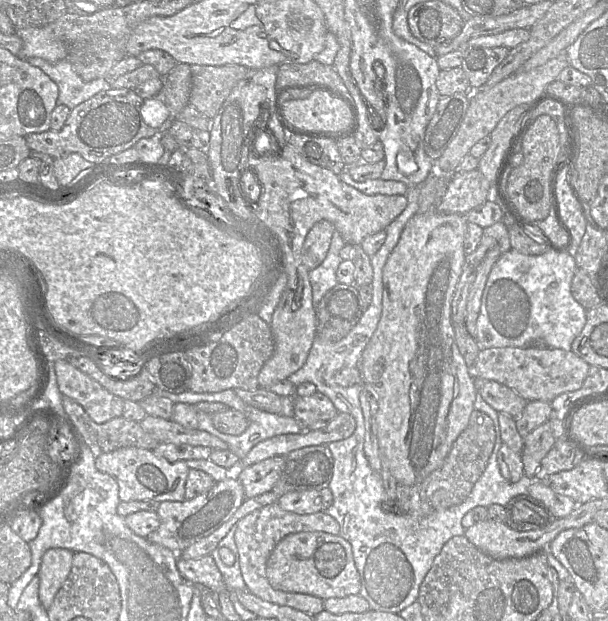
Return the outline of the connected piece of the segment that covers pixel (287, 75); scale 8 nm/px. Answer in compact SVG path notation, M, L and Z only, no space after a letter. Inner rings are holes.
M316 60L306 64L280 64L276 76L276 91L291 86L320 85L333 88L343 96L351 98L343 80L332 65L324 65Z

